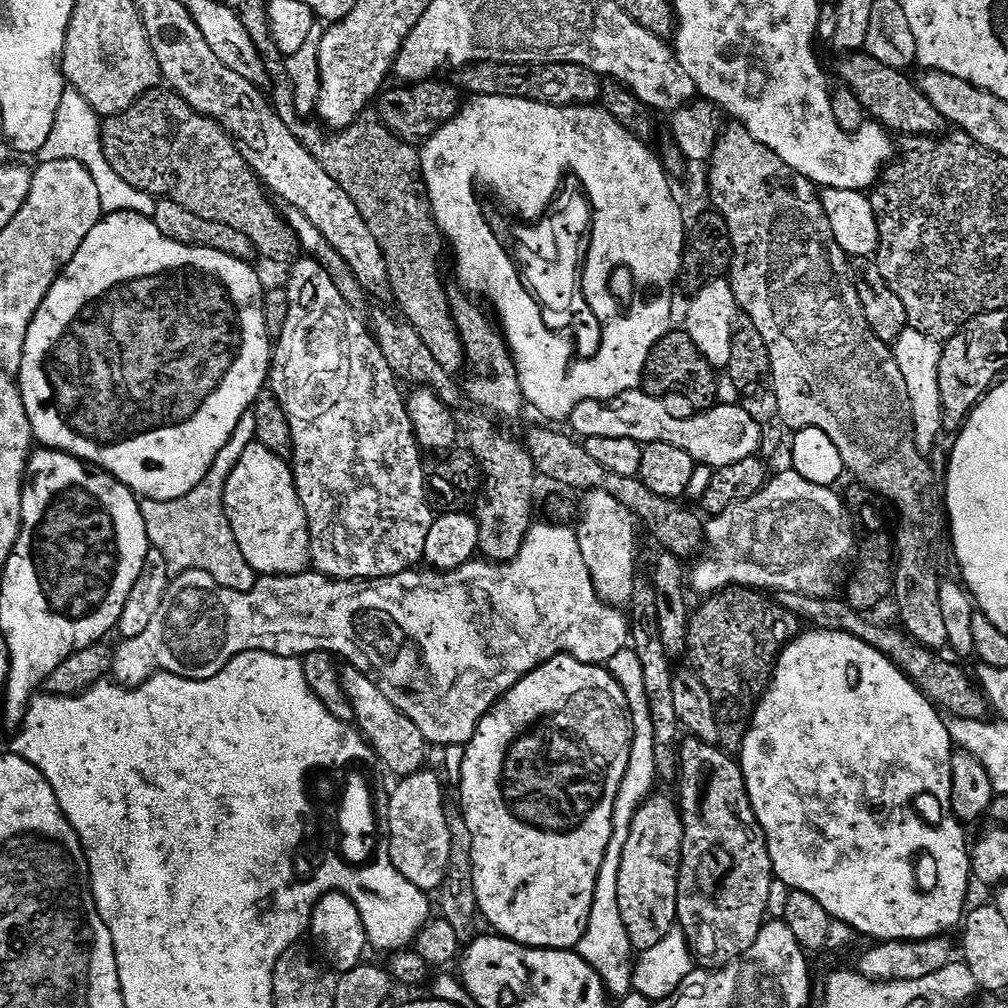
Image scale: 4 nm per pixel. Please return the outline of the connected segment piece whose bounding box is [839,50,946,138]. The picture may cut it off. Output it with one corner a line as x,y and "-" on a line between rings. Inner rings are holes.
861,50
843,57
840,64
840,81
848,88
858,102
862,102
865,113
873,121
883,124
889,133
905,136
939,137
945,131
946,122
934,106
930,106
930,98
920,92
920,85
915,79
908,77
907,71
882,66
873,56

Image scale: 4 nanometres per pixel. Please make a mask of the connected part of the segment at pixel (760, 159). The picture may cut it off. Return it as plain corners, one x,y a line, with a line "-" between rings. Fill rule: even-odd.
732,122
721,131
717,138
716,149
714,149
708,169
708,190
707,195
712,200
711,207
726,218
728,233
732,239
732,271
730,273
730,283
736,301
739,304
739,311
749,316
758,328
762,339
766,342
766,347
770,354
770,387
778,398
778,410
784,420
785,429
799,430
802,428
813,428
822,430
834,446
838,446
841,465
855,480
855,483
876,493
881,500
892,504
901,513
900,526
894,534
894,569
893,577
893,601
896,600
899,623
904,632
917,643
935,652
943,651
948,645
946,626
943,625
943,615
941,608
940,586
942,575
940,576
940,563
944,560
944,554
948,552
946,543
946,500
942,495
942,484
936,481
936,472
928,465
929,457
920,451
914,438
914,422
912,421
912,407
910,406
910,394
906,390
906,378
902,378
902,370
898,370
895,351
886,342
882,342
874,334
870,322
866,318
866,310
858,298
855,279
850,275
850,257
844,253
842,246
834,238
834,230
830,230
830,222
824,213
824,202
817,185
806,179
802,174
798,174
778,154
774,154
772,149
762,146
746,126

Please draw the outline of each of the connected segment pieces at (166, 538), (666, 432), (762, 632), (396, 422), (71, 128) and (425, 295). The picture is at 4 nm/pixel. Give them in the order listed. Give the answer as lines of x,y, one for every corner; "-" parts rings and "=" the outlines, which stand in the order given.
246,415
238,422
234,434
230,434
230,442
218,450
218,458
210,466
206,478
190,490
182,498
173,500
140,500
142,522
146,524
148,543
161,556
169,573
179,574
190,570
202,570
218,582
226,590
248,592
256,585
258,574
242,558
242,550
238,550
238,542
232,533
228,516
224,512
224,487
238,466
238,458
246,450
246,446
254,443
256,424
251,415
=
635,390
618,394
607,402
587,400
574,406
571,424
571,431
584,440
630,438
643,445
666,442
666,446
678,446
678,450
686,450
686,454
690,454
697,464
705,464
714,470
722,466
734,466
734,462
742,462
742,458
750,458
760,452
760,423
750,418
750,414
736,402
720,402
707,410
697,411
690,418
674,418
662,406
660,397
=
729,586
714,592
703,603
697,612
695,609
691,613
686,659
692,663
688,663
691,671
695,672
710,694
717,718
717,745
729,754
736,754
744,745
756,705
760,703
764,693
768,691
768,685
772,683
776,661
780,659
785,648
801,635
802,621
794,613
783,609
771,595
743,586
=
303,259
295,261
286,283
286,326
274,344
268,384
292,431
292,482
308,523
310,564
329,580
397,576
423,561
426,534
430,534
434,519
428,502
426,464
420,461
422,449
412,431
405,397
400,397
401,385
386,366
365,321
363,324
352,313
353,305
342,298
332,275
317,260
=
65,90
58,102
54,130
50,130
50,138
46,138
46,146
42,146
42,150
38,154
39,163
45,164
59,160
78,162
82,166
86,166
90,178
94,178
94,186
98,188
100,195
100,206
105,213
136,212
140,216
151,217
152,211
156,208
156,200
148,193
140,192
134,186
122,182
122,178
118,178
118,174
114,174
114,170
106,162
106,154
102,150
100,141
101,123
101,117
96,115
90,102
86,102
86,98
82,98
77,92
=
291,95
280,96
274,103
275,111
278,113
284,125
302,142
302,146
314,159
320,163
322,170
350,194
350,202
358,206
358,214
362,214
362,222
370,228
370,234
374,234
374,242
382,252
382,258
386,262
386,274
390,280
390,296
400,307
399,315
403,317
408,325
418,330
418,338
426,342
427,349
434,356
434,362
442,366
451,374
458,373
460,368
465,367
464,347
458,338
458,332
452,321
452,311
448,305
449,289
444,288
444,276
440,273
440,255
446,252
446,241
436,224
436,218
432,215
432,204
428,201
428,187
424,184
424,167
420,161
421,149
413,146
409,141
400,140
379,119
372,120
357,119
348,128
328,131
319,123
311,124
308,120
299,120
296,112
292,109
294,103

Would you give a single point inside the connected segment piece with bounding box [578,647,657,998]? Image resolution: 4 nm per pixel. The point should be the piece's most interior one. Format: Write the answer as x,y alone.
606,947

